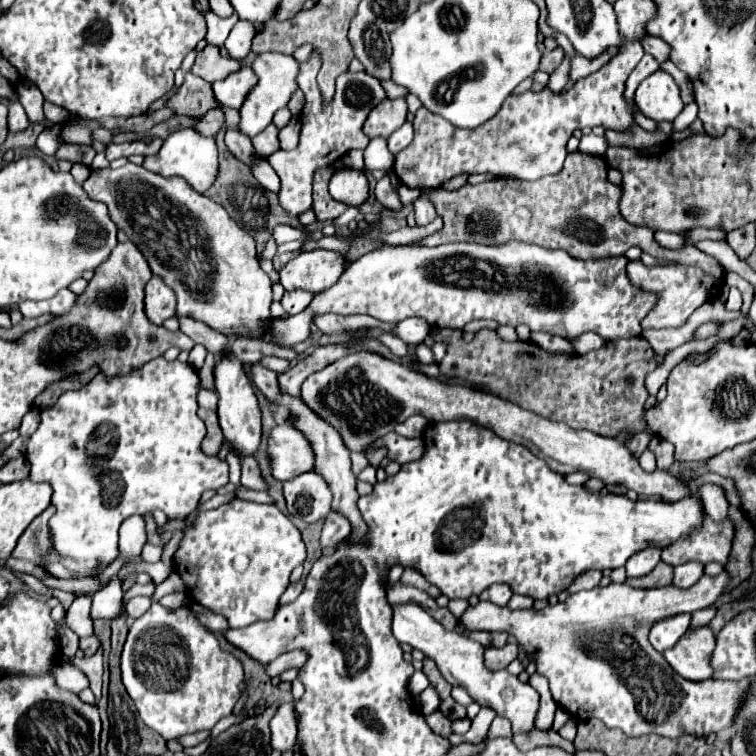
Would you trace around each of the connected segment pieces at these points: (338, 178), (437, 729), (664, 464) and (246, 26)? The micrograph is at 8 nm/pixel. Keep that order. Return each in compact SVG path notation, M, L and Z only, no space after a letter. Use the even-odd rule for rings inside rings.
M339 170L329 182L329 194L333 200L347 206L361 206L369 198L369 182L361 170ZM357 194L357 196L343 196Z
M433 712L433 714L425 716L425 720L427 720L427 726L429 726L435 734L445 736L445 738L451 734L451 720L445 718L441 712Z
M653 438L649 442L649 450L655 452L655 456L657 456L657 468L659 470L667 470L675 462L675 458L673 458L673 446L669 442L665 442L665 440Z
M239 20L239 22L233 26L229 38L225 40L227 54L229 54L231 58L235 58L235 60L243 60L243 58L249 54L249 50L251 50L251 40L253 40L253 36L255 36L253 24L249 24L249 22L245 22L245 20Z

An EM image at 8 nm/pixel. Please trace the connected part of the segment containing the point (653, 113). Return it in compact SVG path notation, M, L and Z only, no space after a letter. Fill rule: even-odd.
M657 70L651 76L647 76L635 90L635 104L639 106L639 110L655 120L667 120L673 122L675 116L683 110L683 102L679 96L679 88L675 84L675 80L663 72Z

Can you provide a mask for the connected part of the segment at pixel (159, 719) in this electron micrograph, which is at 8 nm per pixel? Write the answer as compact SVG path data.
M153 604L129 628L121 654L121 680L147 728L155 730L165 740L171 740L199 730L211 730L221 718L233 712L233 706L241 696L243 666L233 658L233 654L219 648L217 638L199 624L189 608L169 610L161 604Z

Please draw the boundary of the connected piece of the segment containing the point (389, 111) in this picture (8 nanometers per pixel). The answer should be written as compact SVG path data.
M385 98L379 102L367 116L367 122L363 126L363 132L367 138L387 138L391 132L395 132L407 116L407 102L405 98Z

